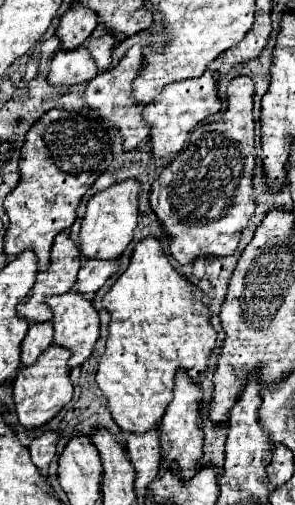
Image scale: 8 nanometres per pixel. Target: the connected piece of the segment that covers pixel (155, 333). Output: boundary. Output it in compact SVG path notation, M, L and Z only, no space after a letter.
M145 237L137 243L131 253L129 267L113 283L113 287L103 297L103 307L109 311L109 337L105 353L99 361L97 385L107 397L107 407L111 417L123 431L143 433L159 425L171 397L173 397L173 377L179 367L199 381L199 375L207 369L207 357L215 347L215 329L209 325L209 309L203 303L205 293L199 285L193 285L183 273L179 273L163 253L163 245L157 237Z

